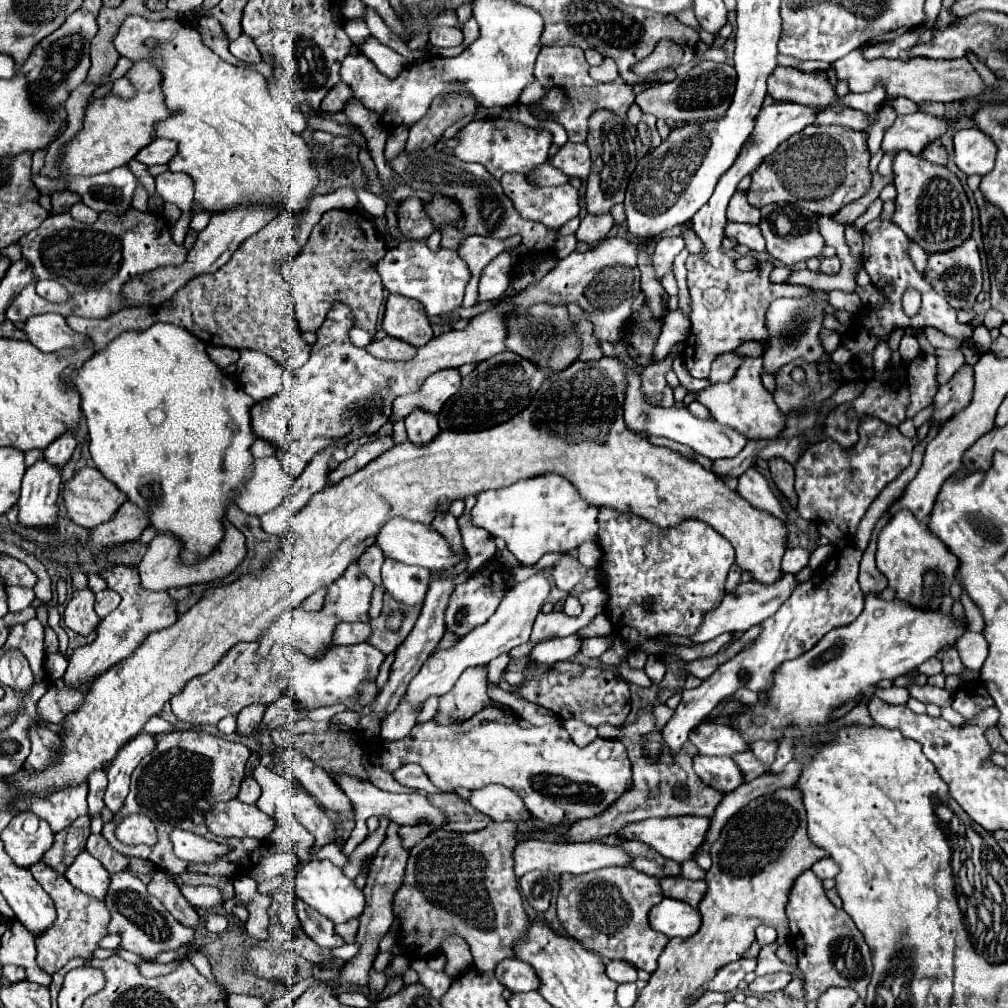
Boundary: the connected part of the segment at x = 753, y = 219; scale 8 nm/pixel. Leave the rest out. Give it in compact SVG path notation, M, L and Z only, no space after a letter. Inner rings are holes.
M735 191L735 197L729 201L729 221L757 225L761 221L761 213L759 213L759 209L749 205L745 193Z

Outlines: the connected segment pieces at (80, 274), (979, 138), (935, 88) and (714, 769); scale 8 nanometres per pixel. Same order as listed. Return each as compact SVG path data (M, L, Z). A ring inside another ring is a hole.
M131 209L127 217L121 217L121 221L117 221L115 215L101 213L99 219L91 225L75 221L69 213L51 215L39 229L21 237L19 245L23 259L33 269L35 283L41 279L53 279L71 293L71 301L59 305L43 301L35 293L35 285L27 285L7 309L7 319L13 323L27 321L29 317L41 313L59 313L63 317L79 315L95 319L107 317L121 305L123 283L161 265L179 265L187 257L187 249L173 243L169 225L163 217L155 213L141 213L137 209Z
M961 129L955 135L955 163L967 175L987 175L995 165L997 147L979 129Z
M861 49L847 53L831 65L837 79L845 79L851 91L867 91L873 89L877 81L883 81L889 97L907 97L911 101L963 101L969 97L979 97L987 87L979 81L979 73L967 59L951 59L951 61L931 61L931 59L917 59L917 61L901 61L901 59L873 59L865 61L861 57Z
M697 755L693 761L693 769L705 785L711 785L713 789L719 789L723 793L735 791L739 785L745 783L741 769L731 757Z

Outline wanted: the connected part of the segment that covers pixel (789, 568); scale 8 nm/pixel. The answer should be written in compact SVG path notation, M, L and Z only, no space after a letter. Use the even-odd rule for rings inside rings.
M791 547L785 553L785 557L783 557L783 569L785 569L785 573L797 573L797 571L801 571L803 567L809 565L809 557L811 557L811 551L799 549L799 547Z

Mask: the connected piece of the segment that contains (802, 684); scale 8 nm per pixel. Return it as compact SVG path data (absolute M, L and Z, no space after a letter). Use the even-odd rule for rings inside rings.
M877 593L865 595L865 607L853 623L833 629L817 643L809 653L785 661L777 673L775 683L767 691L769 703L755 705L751 713L735 717L735 727L759 727L769 725L769 731L779 735L785 727L815 727L829 725L829 713L849 699L863 693L865 697L875 691L875 683L881 679L895 679L911 669L917 669L929 657L935 657L945 647L953 647L955 641L967 631L967 619L955 619L953 613L923 611L907 601L883 601Z

